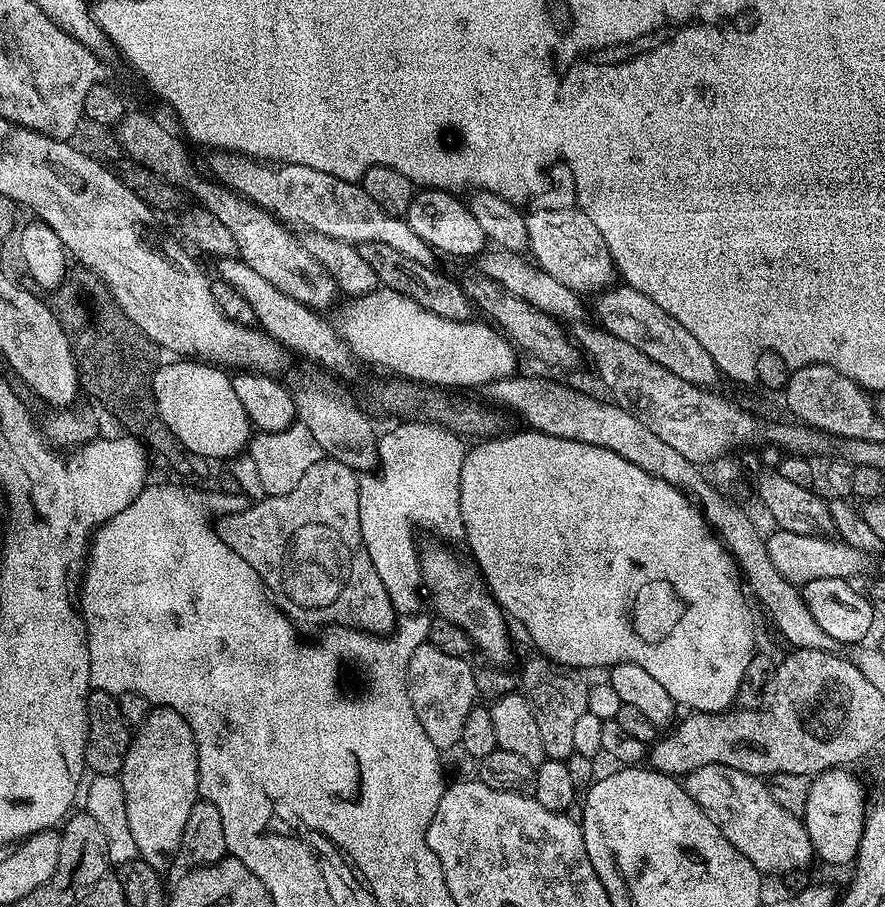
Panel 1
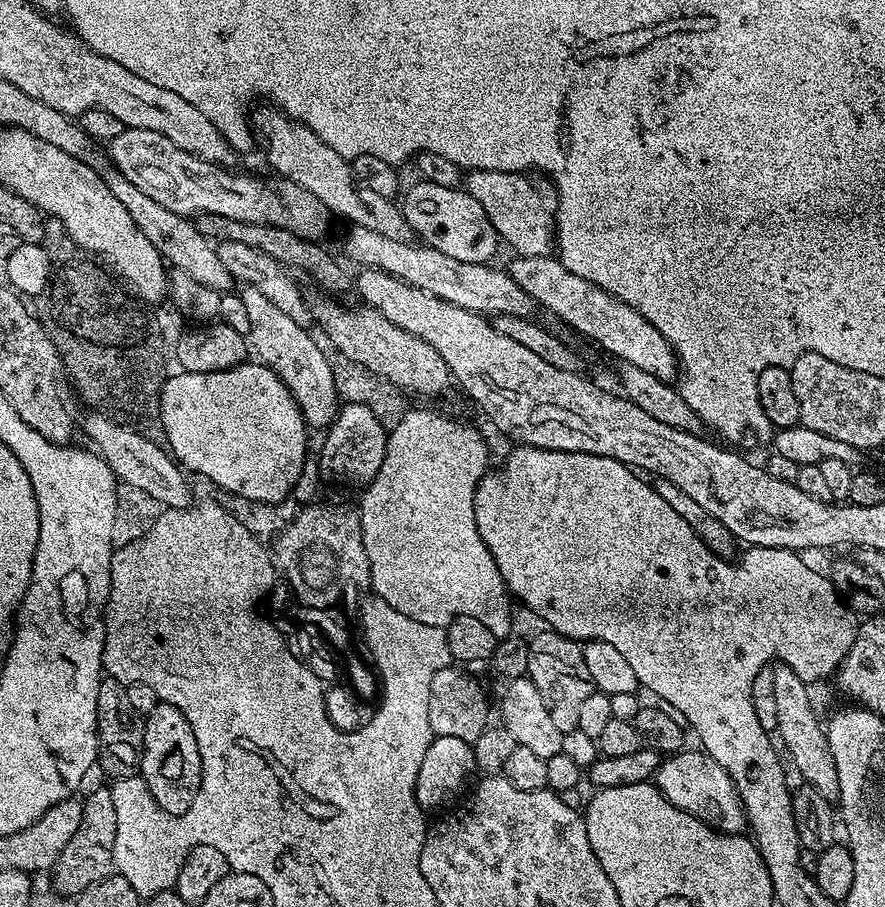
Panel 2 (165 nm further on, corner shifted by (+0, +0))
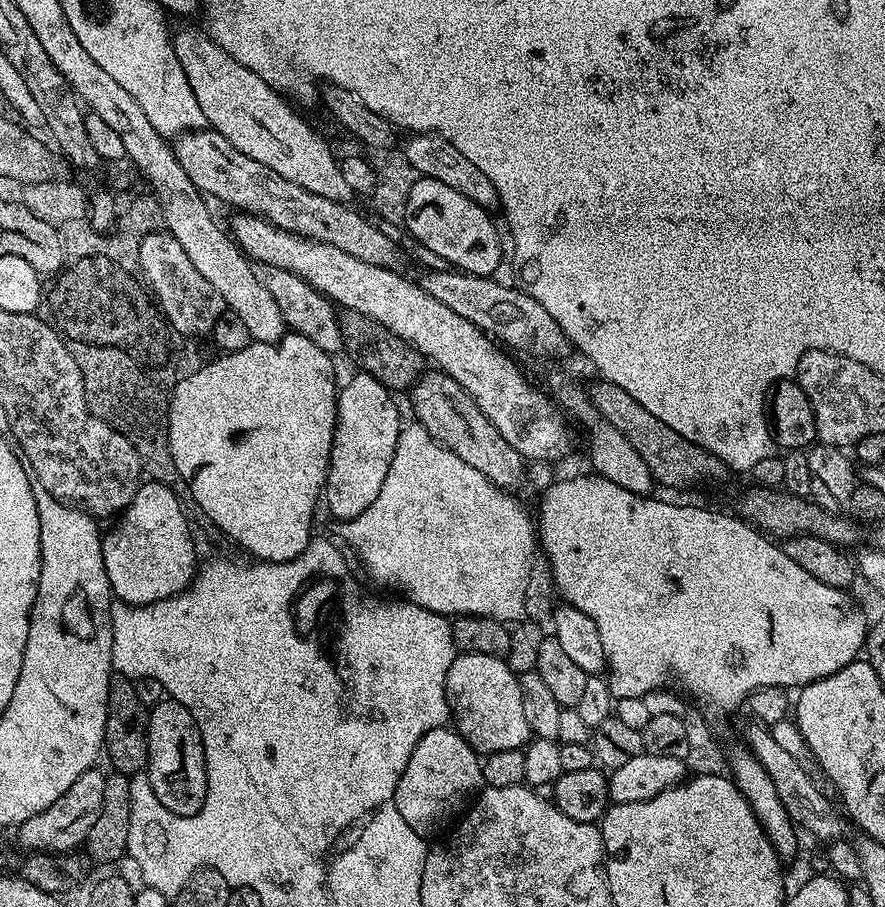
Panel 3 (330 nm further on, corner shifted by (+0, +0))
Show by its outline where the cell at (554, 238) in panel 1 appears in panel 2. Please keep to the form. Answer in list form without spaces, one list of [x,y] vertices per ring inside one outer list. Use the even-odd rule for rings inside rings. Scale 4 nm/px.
[[[490,168],[471,169],[464,180],[464,188],[476,198],[490,218],[497,237],[514,250],[516,256],[546,256],[551,253],[554,242],[550,239],[550,218],[542,204],[530,196],[528,180],[520,176],[502,176]]]

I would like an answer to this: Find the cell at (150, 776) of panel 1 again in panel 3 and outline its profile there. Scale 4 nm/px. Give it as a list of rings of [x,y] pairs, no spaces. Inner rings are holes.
[[[165,698],[149,711],[146,773],[150,786],[167,810],[184,816],[193,816],[202,810],[208,793],[204,743],[190,710],[186,710],[186,706],[177,700]]]

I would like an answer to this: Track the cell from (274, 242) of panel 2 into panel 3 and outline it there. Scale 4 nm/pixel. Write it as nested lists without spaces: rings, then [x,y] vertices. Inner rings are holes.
[[[344,310],[339,313],[339,324],[344,340],[343,351],[356,363],[359,371],[369,372],[378,378],[378,382],[382,382],[382,386],[386,386],[389,392],[407,393],[425,371],[426,361],[420,352],[398,338],[398,334],[386,330],[386,326],[374,322],[374,318]]]

